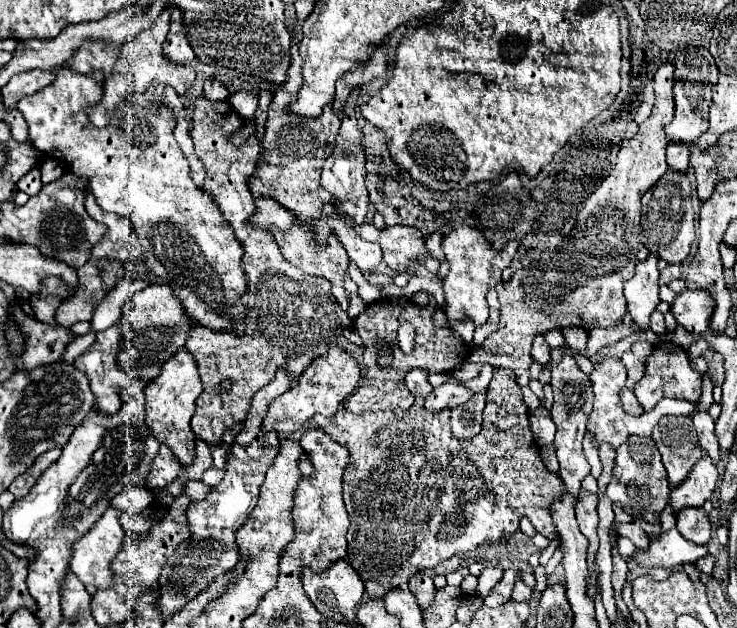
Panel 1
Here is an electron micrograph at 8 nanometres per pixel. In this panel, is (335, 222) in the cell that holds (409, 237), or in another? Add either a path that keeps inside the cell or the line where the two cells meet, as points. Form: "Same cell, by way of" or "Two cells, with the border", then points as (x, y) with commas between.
Two cells, with the border (353, 224), (356, 233), (358, 233), (358, 235), (360, 235), (362, 239), (378, 244), (382, 248), (383, 259)

